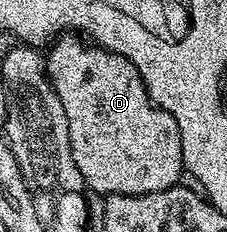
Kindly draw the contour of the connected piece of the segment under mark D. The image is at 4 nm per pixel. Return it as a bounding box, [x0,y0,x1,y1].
[46,33,185,197]

